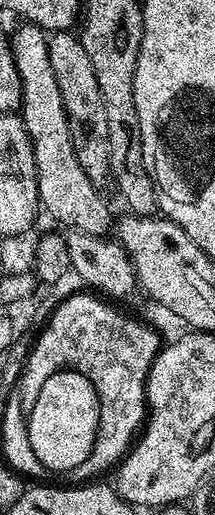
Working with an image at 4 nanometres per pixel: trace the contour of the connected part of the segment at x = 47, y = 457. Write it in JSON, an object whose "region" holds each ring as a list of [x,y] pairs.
{"region":[[[62,369],[50,376],[35,400],[29,416],[30,444],[49,474],[67,475],[72,468],[85,463],[96,442],[100,422],[100,396],[94,391],[94,383],[77,371]]]}

